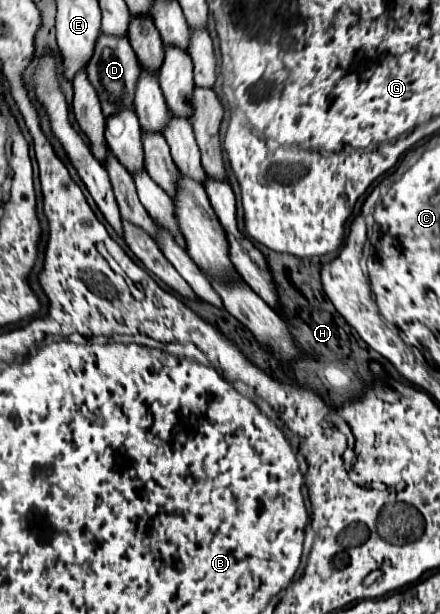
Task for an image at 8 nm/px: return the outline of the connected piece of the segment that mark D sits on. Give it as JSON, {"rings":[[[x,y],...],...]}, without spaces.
{"rings":[[[100,34],[96,50],[92,60],[88,62],[88,80],[94,86],[102,112],[108,118],[108,114],[116,114],[116,110],[132,110],[132,90],[136,90],[136,74],[140,74],[140,62],[128,42],[128,38],[114,38]]]}

